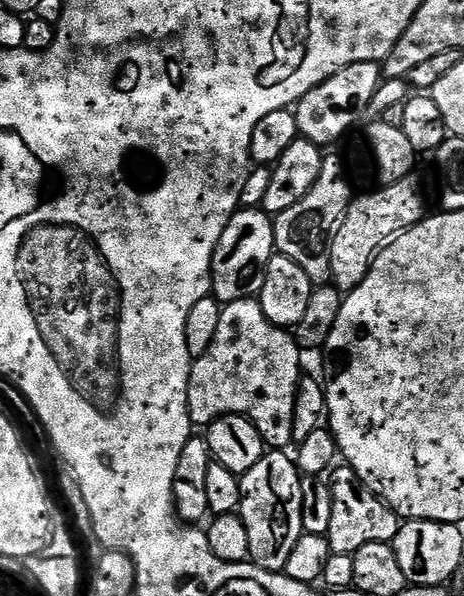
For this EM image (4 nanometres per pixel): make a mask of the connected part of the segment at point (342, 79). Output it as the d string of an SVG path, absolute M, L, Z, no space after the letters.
M356 63L338 75L332 75L296 103L298 136L322 149L328 149L332 143L339 142L360 121L361 114L364 116L368 112L371 97L375 97L377 86L382 82L381 63Z

